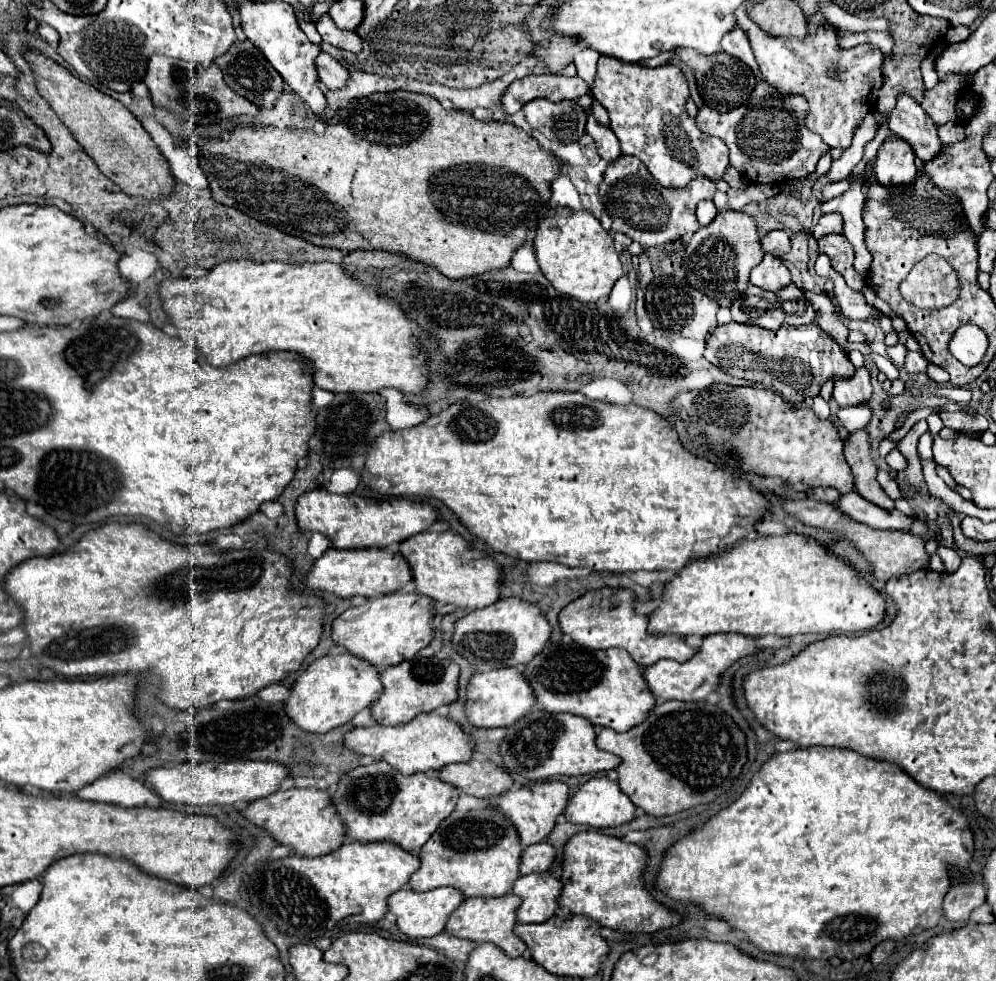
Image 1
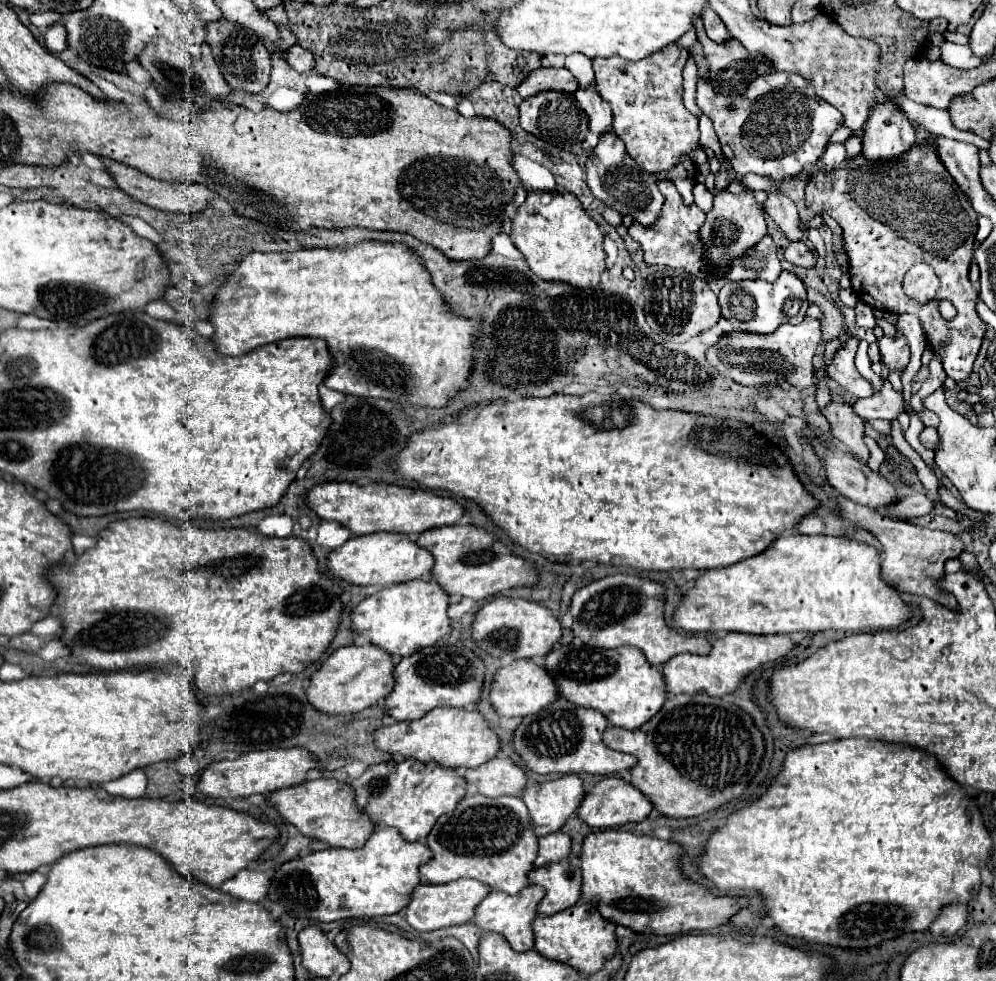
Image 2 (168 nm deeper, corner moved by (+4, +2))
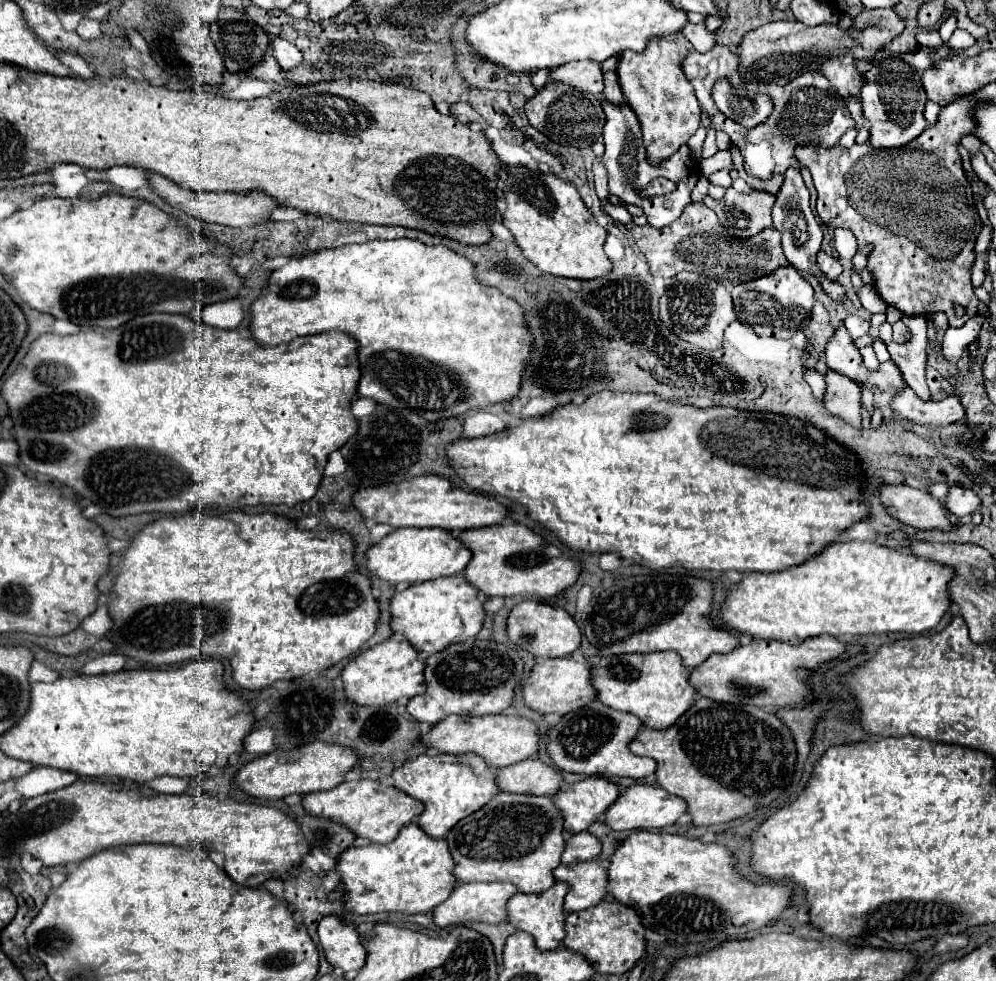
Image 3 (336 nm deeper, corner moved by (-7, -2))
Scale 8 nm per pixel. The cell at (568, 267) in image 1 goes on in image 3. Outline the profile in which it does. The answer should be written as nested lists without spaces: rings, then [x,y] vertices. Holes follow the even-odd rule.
[[[504,168],[504,172],[504,182],[508,184],[506,212],[502,214],[504,226],[540,272],[576,280],[600,278],[612,272],[612,262],[604,254],[608,232],[596,224],[574,184],[528,168]]]

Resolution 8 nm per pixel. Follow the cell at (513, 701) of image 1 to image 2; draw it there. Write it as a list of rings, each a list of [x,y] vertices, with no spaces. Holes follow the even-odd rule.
[[[515,660],[509,666],[503,666],[495,682],[491,686],[491,702],[499,716],[529,716],[543,710],[549,702],[555,702],[559,696],[557,682],[553,676],[549,676],[549,670],[545,670],[543,664],[537,664],[533,660]]]

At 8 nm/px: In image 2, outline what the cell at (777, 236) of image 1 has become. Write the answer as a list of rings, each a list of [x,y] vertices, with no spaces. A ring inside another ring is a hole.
[[[791,242],[785,248],[785,260],[795,266],[803,266],[803,268],[815,268],[817,264],[813,250],[805,242]]]

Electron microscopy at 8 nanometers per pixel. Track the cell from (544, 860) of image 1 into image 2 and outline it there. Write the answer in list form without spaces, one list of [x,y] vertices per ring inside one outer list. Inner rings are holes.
[[[553,832],[539,838],[539,856],[535,866],[551,864],[557,860],[565,860],[571,854],[571,836],[565,832]]]

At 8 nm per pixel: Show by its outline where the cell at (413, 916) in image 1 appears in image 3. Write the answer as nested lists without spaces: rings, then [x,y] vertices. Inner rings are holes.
[[[470,882],[458,884],[448,900],[434,908],[432,920],[438,928],[446,928],[452,924],[466,924],[466,922],[484,922],[484,924],[500,924],[506,920],[506,900],[518,892],[516,886],[508,882]]]

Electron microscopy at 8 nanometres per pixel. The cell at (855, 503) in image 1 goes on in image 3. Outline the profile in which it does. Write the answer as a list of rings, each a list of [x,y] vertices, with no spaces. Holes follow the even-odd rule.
[[[950,486],[944,506],[948,506],[950,514],[956,514],[956,518],[962,518],[966,514],[972,514],[980,506],[980,498],[968,488]]]

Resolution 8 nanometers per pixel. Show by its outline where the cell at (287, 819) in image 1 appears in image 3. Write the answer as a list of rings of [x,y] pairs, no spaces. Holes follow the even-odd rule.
[[[376,780],[342,782],[332,790],[306,794],[302,796],[302,808],[306,810],[308,816],[336,822],[348,828],[350,832],[354,832],[356,838],[366,838],[374,844],[392,842],[398,836],[400,828],[410,824],[412,818],[416,818],[422,812],[422,806],[418,800],[410,798],[402,790],[396,790],[394,786],[382,786]]]

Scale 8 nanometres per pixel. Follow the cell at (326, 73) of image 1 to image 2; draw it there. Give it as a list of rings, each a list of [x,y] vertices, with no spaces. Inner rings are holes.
[[[297,44],[291,46],[291,48],[287,48],[285,60],[287,60],[287,64],[289,64],[293,70],[303,72],[303,74],[311,72],[311,68],[313,68],[313,54],[309,54],[309,50],[303,50],[303,48],[297,46]]]

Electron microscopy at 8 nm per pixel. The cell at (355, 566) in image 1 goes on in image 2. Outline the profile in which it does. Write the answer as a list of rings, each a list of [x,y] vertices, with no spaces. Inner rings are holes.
[[[377,532],[369,536],[353,536],[343,546],[329,554],[329,572],[357,586],[389,586],[415,578],[423,578],[435,566],[433,554],[421,548],[413,536],[397,532]]]

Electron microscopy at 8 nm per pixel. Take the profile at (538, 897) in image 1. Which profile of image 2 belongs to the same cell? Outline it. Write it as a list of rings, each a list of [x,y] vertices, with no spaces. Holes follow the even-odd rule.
[[[567,860],[535,868],[529,878],[533,884],[541,884],[547,890],[537,910],[541,916],[557,914],[581,898],[581,870]]]

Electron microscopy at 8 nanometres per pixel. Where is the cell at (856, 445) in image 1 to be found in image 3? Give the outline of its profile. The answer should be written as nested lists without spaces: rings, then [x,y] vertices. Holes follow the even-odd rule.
[[[828,370],[826,374],[826,394],[824,394],[824,406],[836,414],[838,418],[844,418],[850,426],[856,426],[862,430],[862,406],[860,406],[860,386],[852,382],[850,378]]]

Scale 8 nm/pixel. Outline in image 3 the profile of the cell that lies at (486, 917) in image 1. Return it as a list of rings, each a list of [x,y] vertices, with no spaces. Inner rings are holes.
[[[556,882],[552,888],[548,888],[546,892],[540,894],[522,894],[518,892],[516,896],[512,896],[506,904],[508,910],[508,918],[506,922],[512,924],[514,928],[528,932],[534,938],[534,944],[538,950],[556,950],[564,938],[564,918],[566,912],[562,908],[564,896],[568,892],[568,886],[564,882]]]

